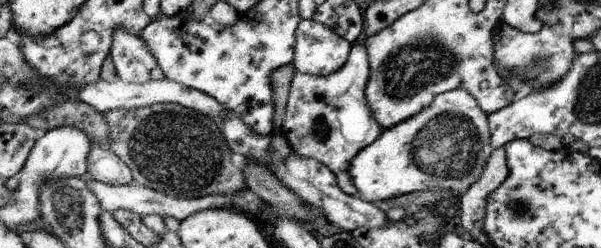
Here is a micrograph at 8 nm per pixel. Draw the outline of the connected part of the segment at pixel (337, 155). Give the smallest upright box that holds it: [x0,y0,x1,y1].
[281,44,383,195]

